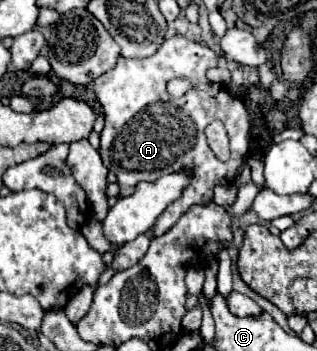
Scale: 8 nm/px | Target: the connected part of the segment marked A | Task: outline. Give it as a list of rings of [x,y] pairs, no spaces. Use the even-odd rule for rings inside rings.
[[[173,36],[173,38],[167,38],[163,42],[163,46],[149,58],[141,58],[141,60],[139,58],[135,58],[135,60],[119,58],[113,70],[105,72],[103,76],[99,76],[93,82],[95,96],[105,114],[105,128],[101,132],[101,150],[99,152],[101,152],[103,164],[117,176],[117,182],[119,182],[117,198],[129,196],[135,190],[135,184],[139,180],[157,180],[159,176],[163,176],[167,172],[177,172],[179,168],[185,168],[185,166],[193,168],[193,172],[195,172],[191,184],[183,190],[183,196],[175,204],[171,204],[171,208],[167,208],[167,212],[163,212],[163,216],[159,216],[159,220],[153,228],[153,234],[157,234],[157,236],[167,232],[167,228],[171,228],[171,224],[175,224],[181,218],[181,214],[187,212],[187,208],[191,208],[191,204],[209,202],[213,198],[215,186],[233,184],[237,178],[237,168],[245,162],[245,158],[249,154],[249,128],[251,126],[249,126],[249,114],[247,114],[243,102],[239,98],[233,98],[221,84],[209,82],[205,78],[205,70],[217,66],[217,62],[219,62],[219,56],[209,46],[191,42],[183,36]],[[177,76],[189,78],[195,84],[195,90],[187,92],[181,98],[169,96],[169,100],[167,100],[165,84],[167,84],[167,80],[177,78]],[[211,120],[221,120],[227,128],[227,134],[231,140],[231,158],[227,162],[217,160],[217,156],[213,154],[213,150],[207,144],[203,130]]]

